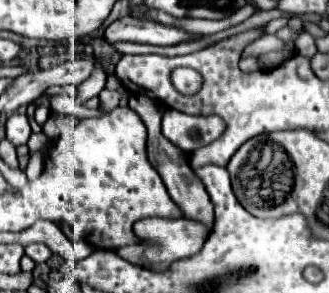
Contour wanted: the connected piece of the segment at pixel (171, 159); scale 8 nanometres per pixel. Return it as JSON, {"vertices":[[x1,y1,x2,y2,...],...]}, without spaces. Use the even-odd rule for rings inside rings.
{"vertices":[[131,96,129,98,129,106,137,112,137,116,141,116,141,122,147,128,147,154,149,154,149,162,161,174,163,184,165,184,171,200,183,210,183,214,187,218,199,220,199,222,203,222,207,226,213,226,213,204,209,200,209,194,207,194,203,182,197,178,197,174,189,166,183,150,177,148,175,144,167,142,167,138,161,134,161,116,163,116,165,108,161,104,157,104,155,100,147,98,147,96]]}

